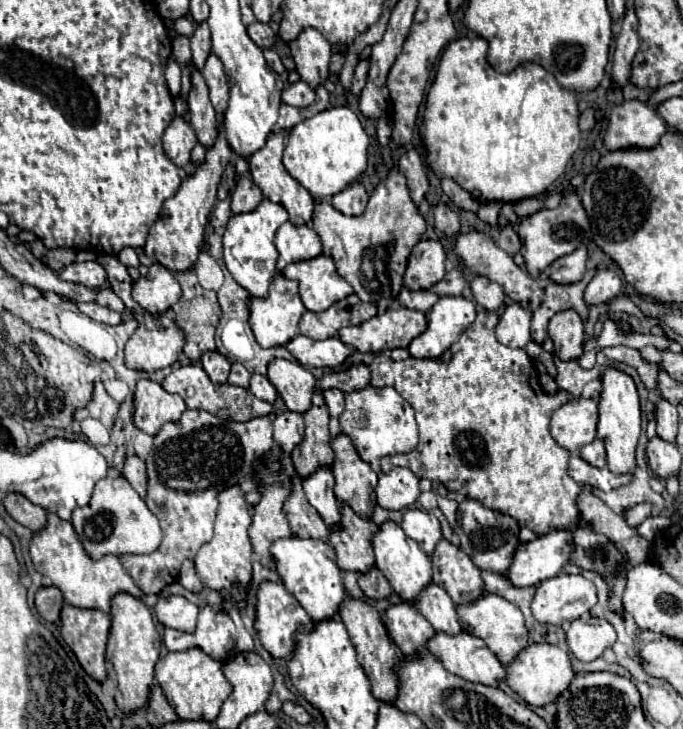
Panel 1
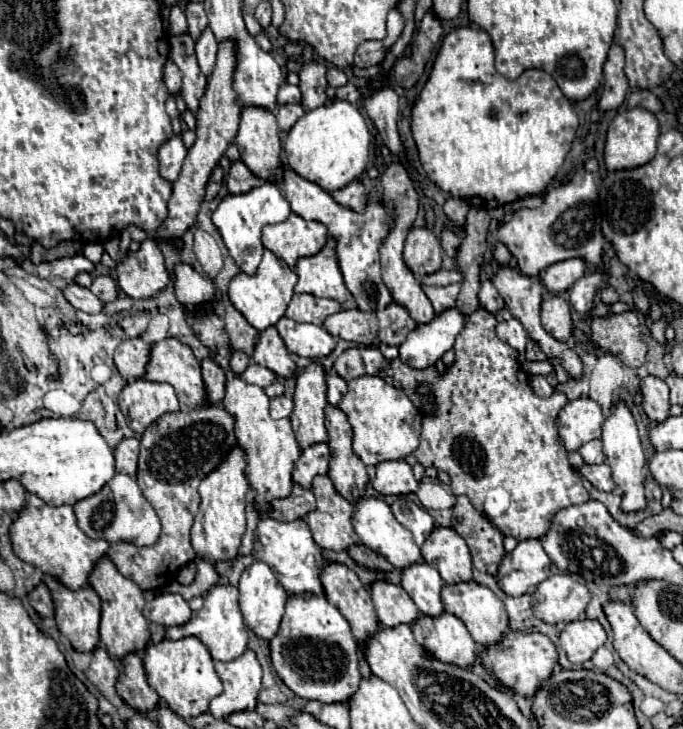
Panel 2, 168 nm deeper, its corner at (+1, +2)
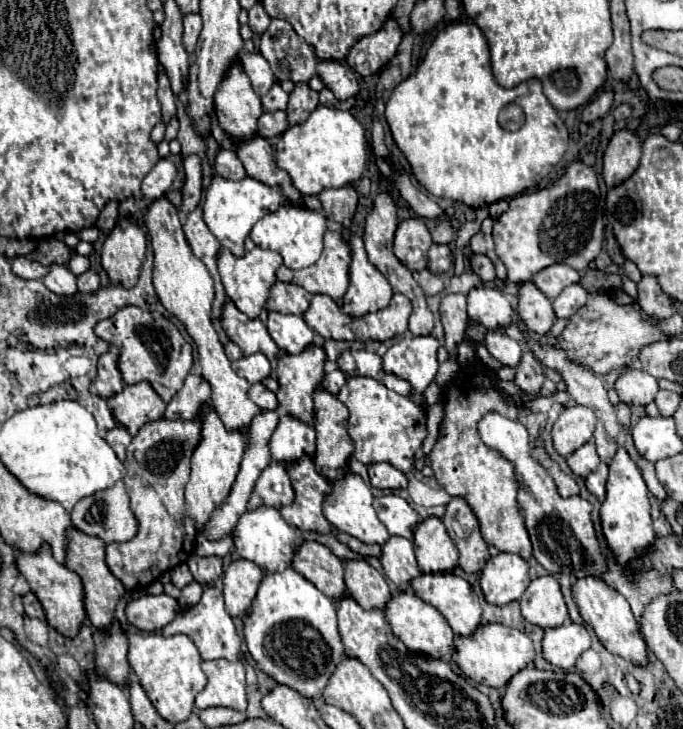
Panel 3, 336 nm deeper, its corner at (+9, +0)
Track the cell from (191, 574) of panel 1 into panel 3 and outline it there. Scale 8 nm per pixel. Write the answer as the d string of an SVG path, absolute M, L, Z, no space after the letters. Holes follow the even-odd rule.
M185 563L177 565L175 569L171 569L171 583L173 583L177 589L183 589L183 587L189 585L191 581L193 581L193 577L191 577L191 571L189 571L189 567L187 567Z

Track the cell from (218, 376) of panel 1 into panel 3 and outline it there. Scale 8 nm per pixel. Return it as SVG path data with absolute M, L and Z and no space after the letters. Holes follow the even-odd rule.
M189 375L183 389L167 405L165 419L199 419L211 399L211 385L201 375Z

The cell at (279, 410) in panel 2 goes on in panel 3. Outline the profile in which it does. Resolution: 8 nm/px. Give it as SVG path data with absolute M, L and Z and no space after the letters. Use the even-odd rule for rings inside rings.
M255 383L255 385L251 387L249 397L251 397L251 401L253 401L255 405L259 405L263 411L265 411L265 409L277 409L277 397L275 397L269 389L265 389L261 383Z

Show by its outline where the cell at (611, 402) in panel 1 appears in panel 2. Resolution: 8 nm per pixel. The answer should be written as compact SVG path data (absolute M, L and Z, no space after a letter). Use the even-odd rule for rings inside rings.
M619 401L613 407L613 413L603 423L603 451L605 451L605 463L611 467L615 485L623 491L621 499L621 511L625 513L637 513L647 507L647 493L645 493L645 455L641 449L641 439L637 433L635 419L627 405Z

